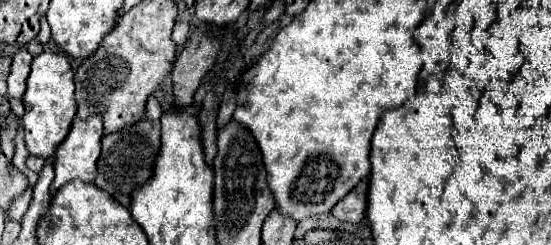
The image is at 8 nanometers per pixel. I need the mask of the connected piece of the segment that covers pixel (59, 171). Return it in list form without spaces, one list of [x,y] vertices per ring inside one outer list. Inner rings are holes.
[[[73,118],[71,130],[67,138],[57,146],[53,170],[55,178],[51,182],[49,192],[55,194],[63,184],[79,178],[83,182],[93,182],[97,156],[101,152],[101,136],[103,136],[103,124],[101,118]]]

